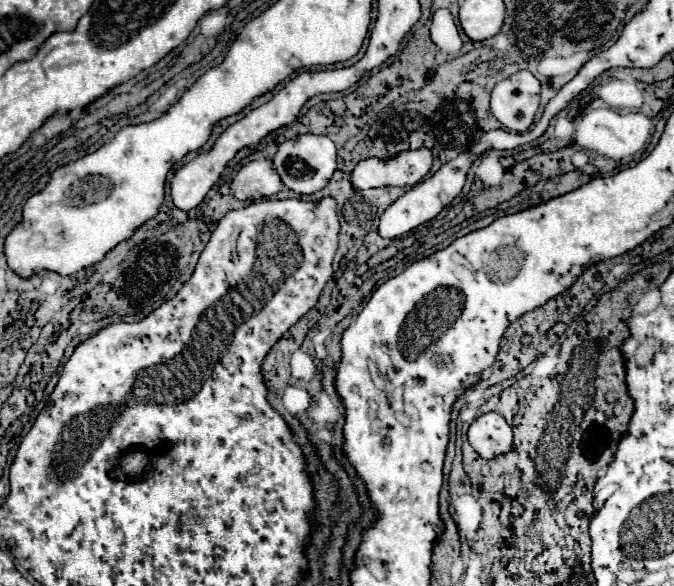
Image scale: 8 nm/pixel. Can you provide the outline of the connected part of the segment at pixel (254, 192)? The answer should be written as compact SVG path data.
M255 160L239 170L231 182L231 194L237 200L261 200L277 194L283 188L271 160Z

